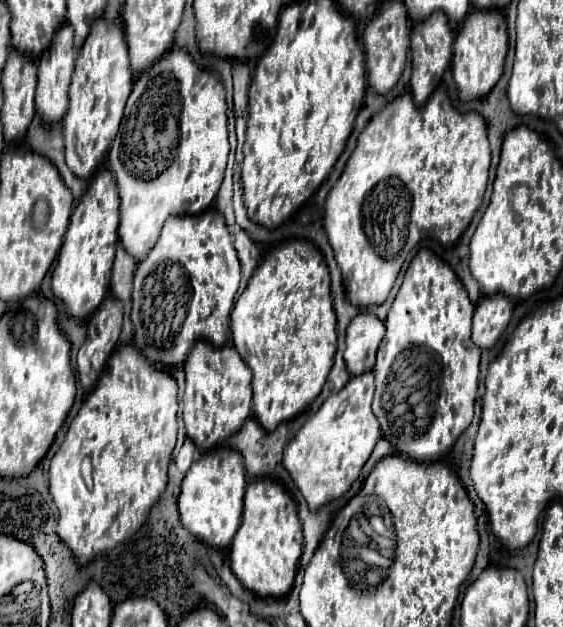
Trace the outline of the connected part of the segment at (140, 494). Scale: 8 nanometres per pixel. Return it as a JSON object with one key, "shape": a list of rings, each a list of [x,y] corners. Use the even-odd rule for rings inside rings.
{"shape":[[[123,344],[115,348],[115,354],[107,360],[95,390],[91,390],[73,418],[65,440],[59,452],[51,460],[51,476],[49,490],[53,502],[59,510],[57,534],[59,538],[73,550],[81,564],[87,564],[97,554],[113,550],[127,536],[135,534],[137,528],[145,522],[151,506],[159,500],[161,492],[167,484],[167,466],[171,460],[171,452],[177,440],[177,382],[163,370],[157,370],[139,354],[133,344]],[[89,456],[93,462],[93,488],[89,490],[83,484],[83,476],[79,472],[81,458]]]}

